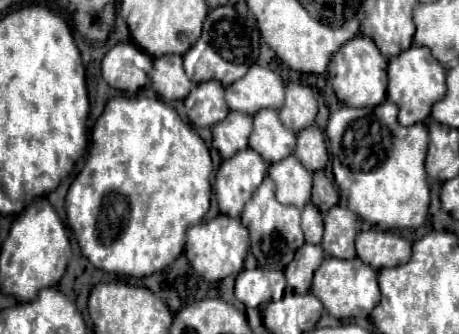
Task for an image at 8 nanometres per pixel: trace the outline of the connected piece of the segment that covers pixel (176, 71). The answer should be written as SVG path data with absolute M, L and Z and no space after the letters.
M164 55L154 59L154 69L150 73L152 89L164 101L184 99L190 93L192 81L184 73L182 55Z

